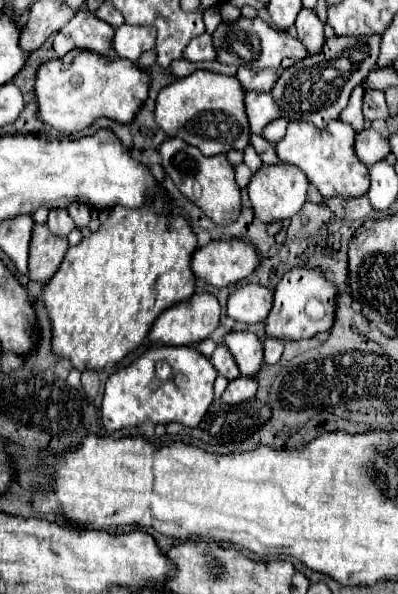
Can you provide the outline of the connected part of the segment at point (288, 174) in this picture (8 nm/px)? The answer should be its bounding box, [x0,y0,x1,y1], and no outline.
[247,164,309,224]

